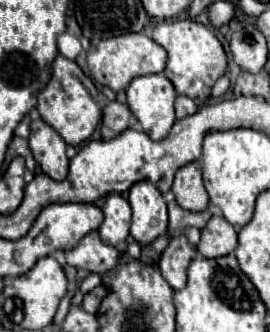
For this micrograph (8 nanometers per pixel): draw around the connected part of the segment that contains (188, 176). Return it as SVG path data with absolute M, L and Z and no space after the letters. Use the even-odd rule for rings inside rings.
M191 161L187 165L183 165L177 173L175 173L175 181L173 181L173 195L177 199L177 203L187 209L187 211L203 211L209 205L209 195L203 187L203 179L201 179L201 163L199 161Z

